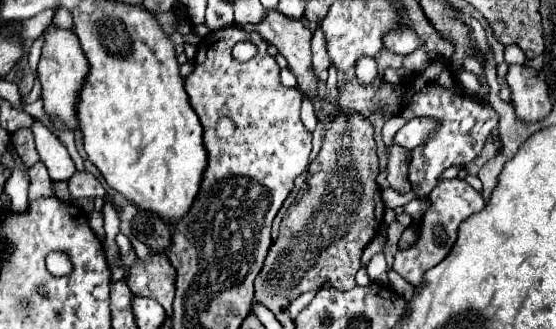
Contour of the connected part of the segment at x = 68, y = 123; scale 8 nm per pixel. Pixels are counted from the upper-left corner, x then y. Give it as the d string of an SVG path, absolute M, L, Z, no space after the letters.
M49 25L45 31L45 43L39 59L39 81L43 87L43 107L57 129L61 131L75 131L77 129L77 117L75 117L75 101L79 97L79 89L89 73L89 61L85 59L85 53L81 51L79 39L71 29L59 29L55 25Z

